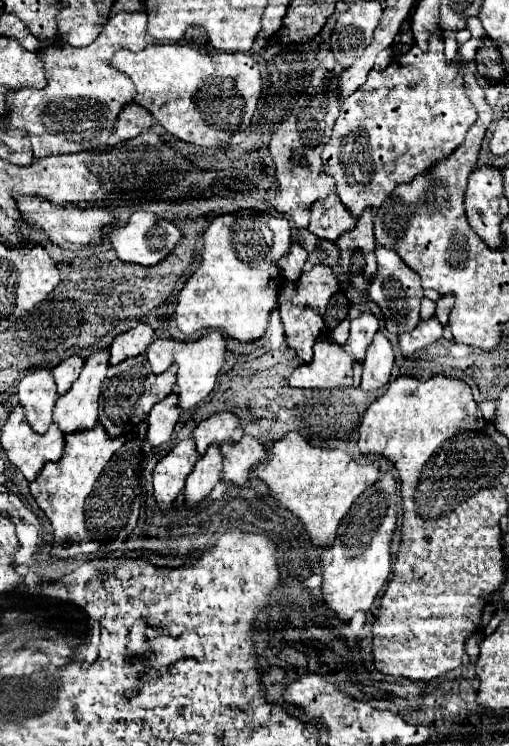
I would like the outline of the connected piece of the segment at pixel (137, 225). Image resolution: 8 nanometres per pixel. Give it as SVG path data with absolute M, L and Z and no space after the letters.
M144 210L132 212L128 224L118 226L118 228L110 228L110 232L106 234L106 238L110 240L110 244L116 250L120 260L142 264L142 266L158 264L180 242L180 236L182 236L182 232L170 220L162 220L156 214L144 212Z

